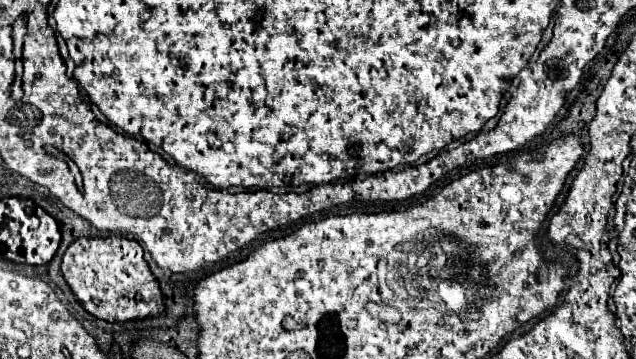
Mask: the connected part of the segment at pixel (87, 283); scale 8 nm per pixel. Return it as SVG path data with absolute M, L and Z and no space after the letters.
M124 236L78 238L68 246L62 258L62 274L74 292L74 298L94 318L106 322L128 322L156 316L164 310L158 280L152 276L142 246L136 240Z

